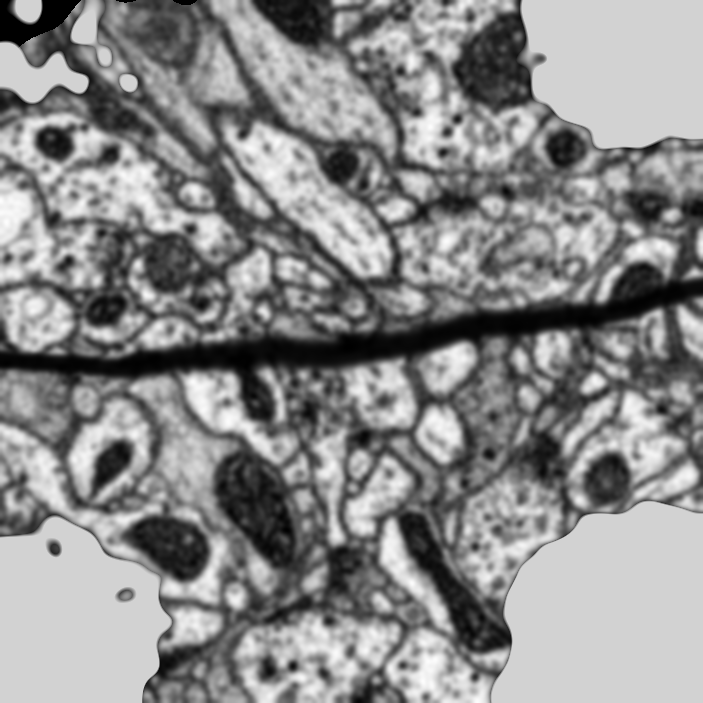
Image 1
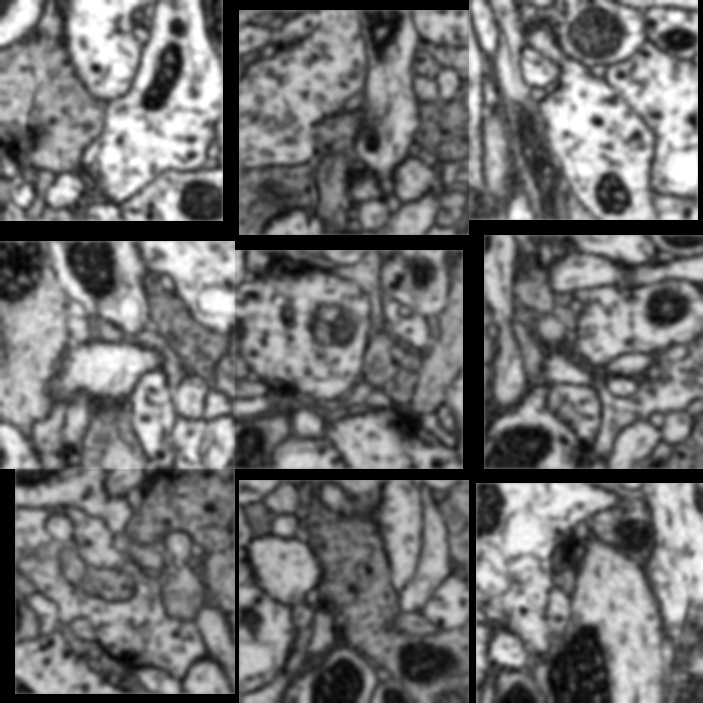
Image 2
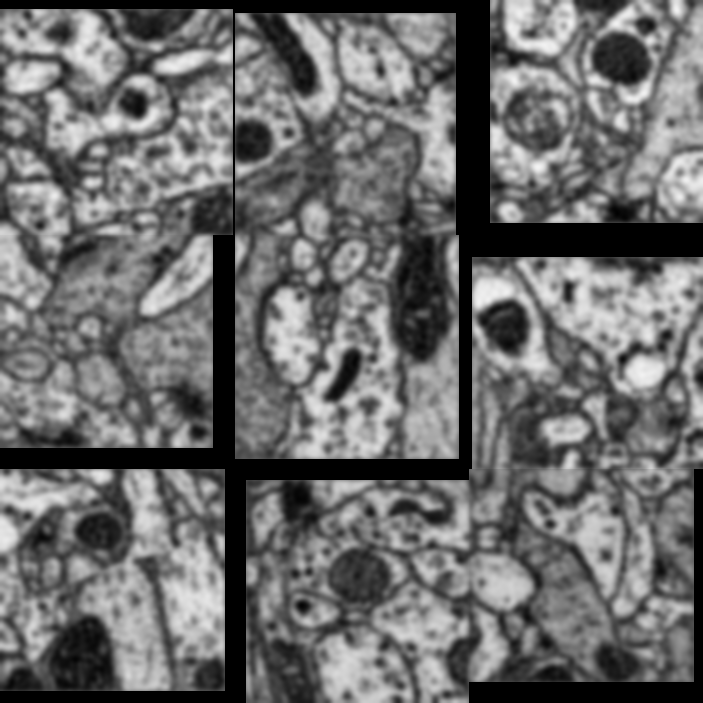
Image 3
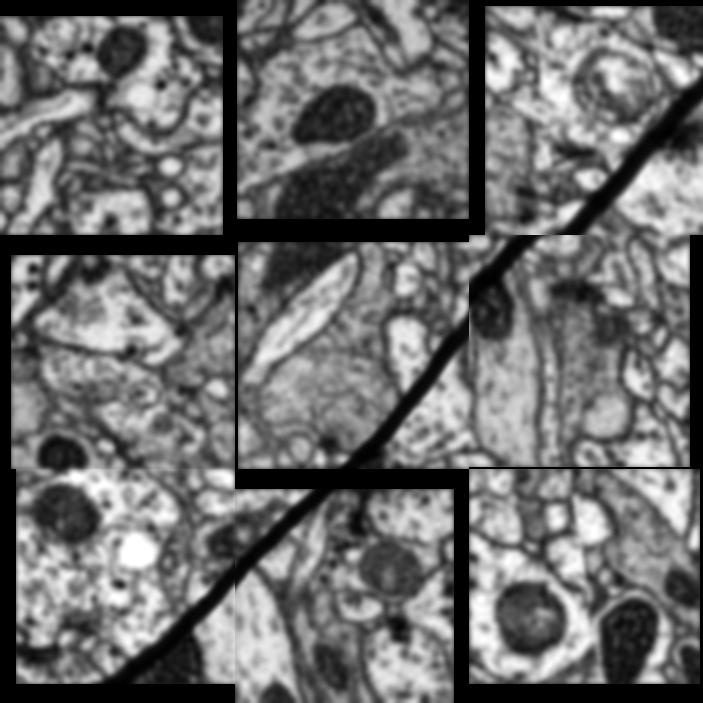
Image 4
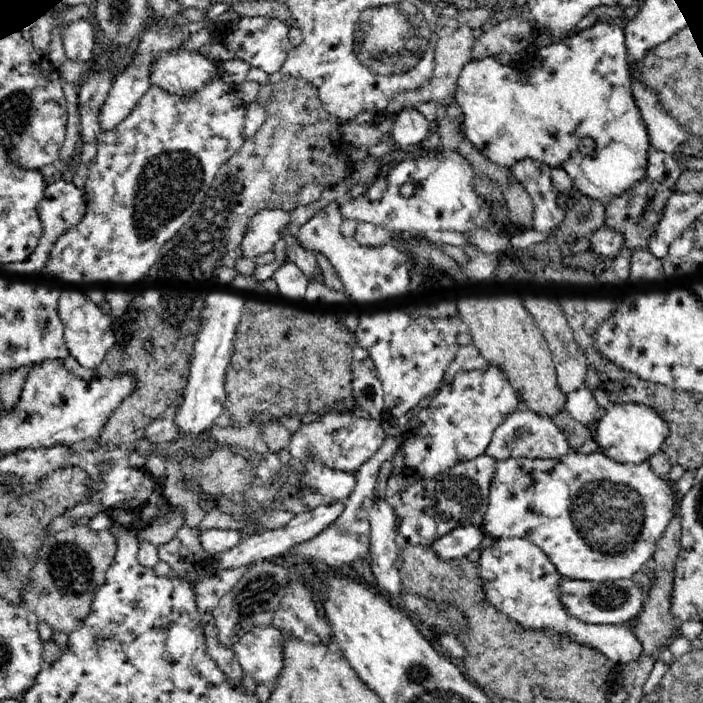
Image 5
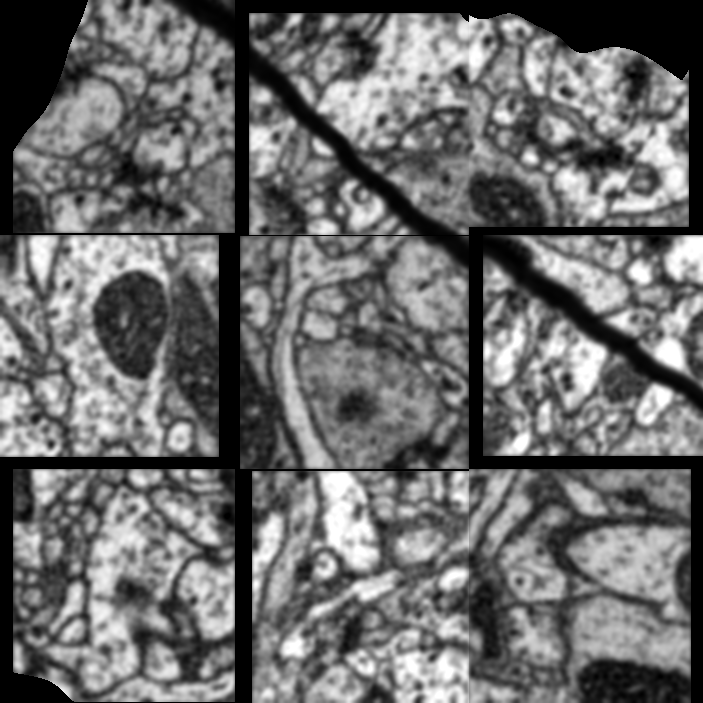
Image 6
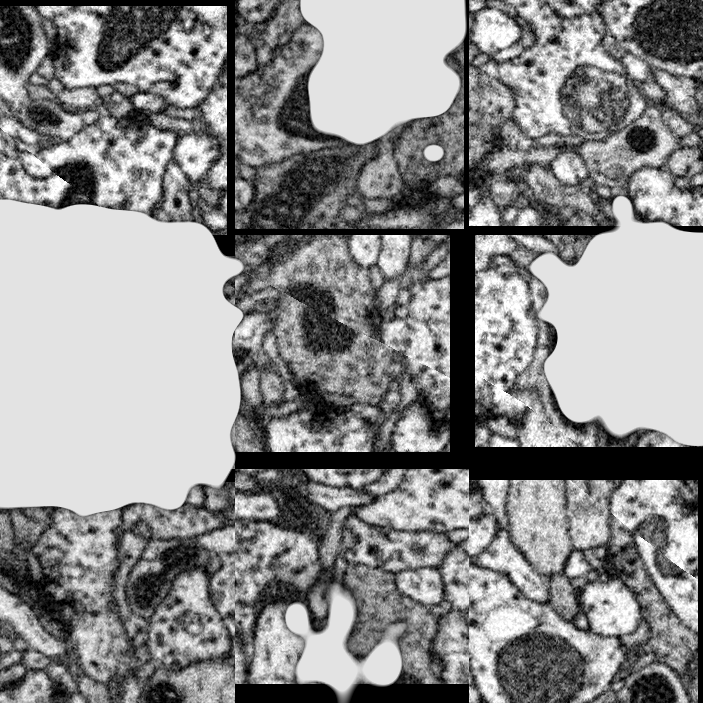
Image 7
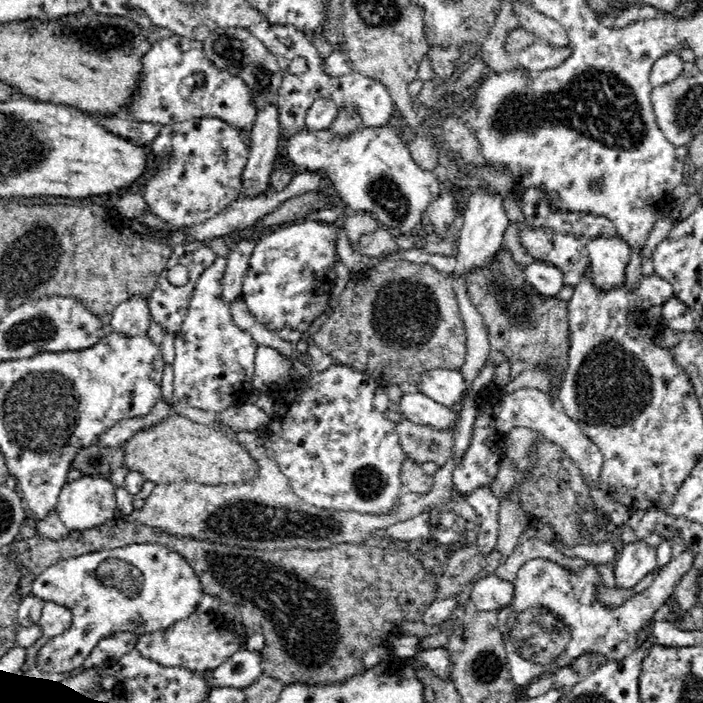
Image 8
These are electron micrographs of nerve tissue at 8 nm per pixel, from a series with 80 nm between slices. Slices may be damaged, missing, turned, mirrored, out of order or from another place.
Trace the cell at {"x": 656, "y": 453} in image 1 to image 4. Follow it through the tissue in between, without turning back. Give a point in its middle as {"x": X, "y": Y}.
{"x": 215, "y": 113}

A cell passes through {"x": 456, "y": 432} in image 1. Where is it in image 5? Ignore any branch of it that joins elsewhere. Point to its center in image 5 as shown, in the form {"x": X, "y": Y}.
{"x": 205, "y": 394}

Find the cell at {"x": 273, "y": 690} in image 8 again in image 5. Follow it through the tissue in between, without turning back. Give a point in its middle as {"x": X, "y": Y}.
{"x": 636, "y": 215}

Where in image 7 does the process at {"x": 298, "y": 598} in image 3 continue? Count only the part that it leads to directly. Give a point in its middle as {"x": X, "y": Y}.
{"x": 426, "y": 586}

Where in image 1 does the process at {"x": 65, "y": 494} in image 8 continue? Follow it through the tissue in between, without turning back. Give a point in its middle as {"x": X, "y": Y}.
{"x": 31, "y": 318}

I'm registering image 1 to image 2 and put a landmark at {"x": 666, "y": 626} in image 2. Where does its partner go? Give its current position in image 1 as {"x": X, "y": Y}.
{"x": 264, "y": 107}

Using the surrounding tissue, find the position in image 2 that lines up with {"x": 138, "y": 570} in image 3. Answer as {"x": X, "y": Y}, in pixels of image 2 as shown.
{"x": 634, "y": 582}

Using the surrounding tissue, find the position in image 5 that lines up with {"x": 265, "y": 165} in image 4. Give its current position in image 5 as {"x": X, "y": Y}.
{"x": 129, "y": 266}

